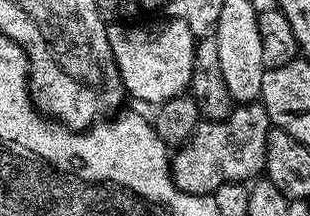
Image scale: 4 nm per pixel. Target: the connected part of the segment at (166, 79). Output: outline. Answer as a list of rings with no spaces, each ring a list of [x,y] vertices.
[[[176,16],[169,20],[158,21],[155,25],[110,23],[106,27],[108,47],[112,47],[123,87],[131,98],[147,101],[151,107],[163,105],[173,97],[181,97],[190,88],[196,38],[188,23]]]

